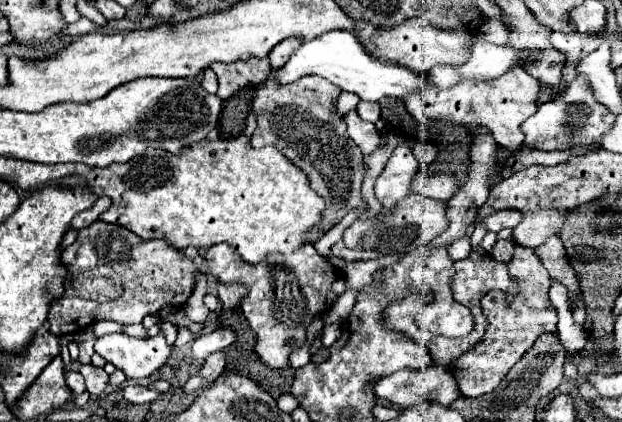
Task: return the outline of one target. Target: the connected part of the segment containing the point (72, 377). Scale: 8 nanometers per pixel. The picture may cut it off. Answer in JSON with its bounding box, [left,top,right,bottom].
[65,371,87,395]

